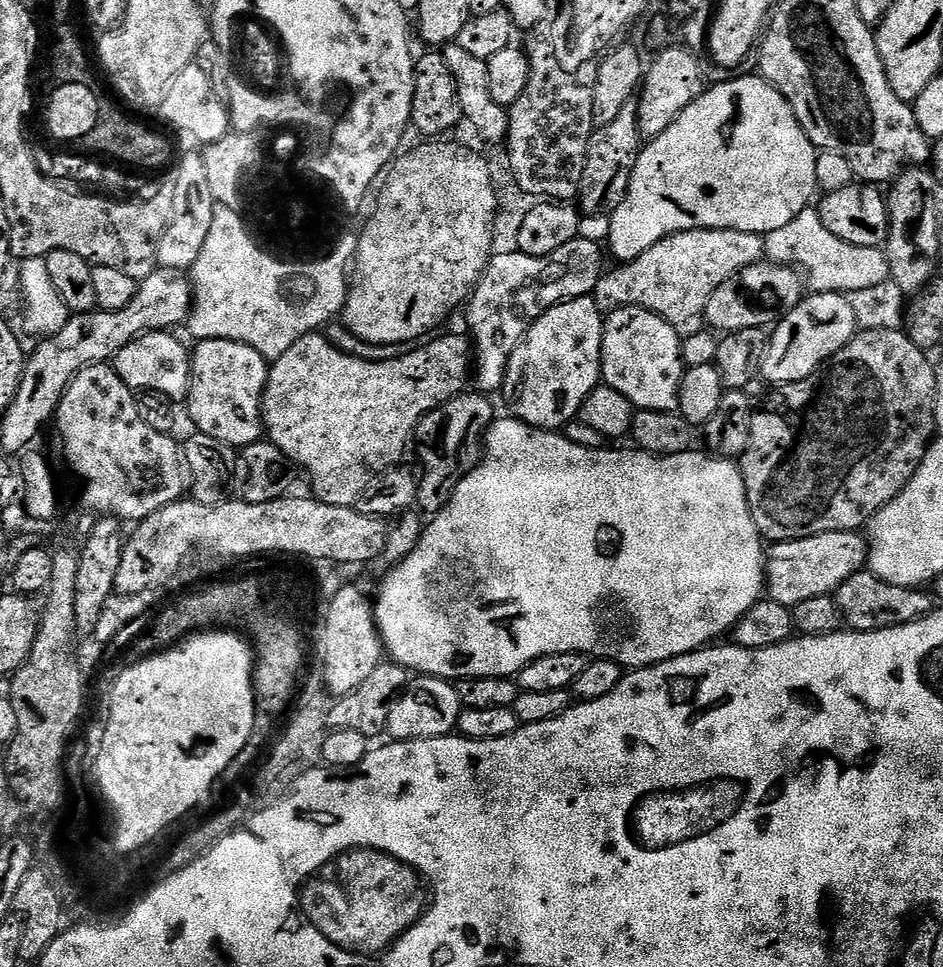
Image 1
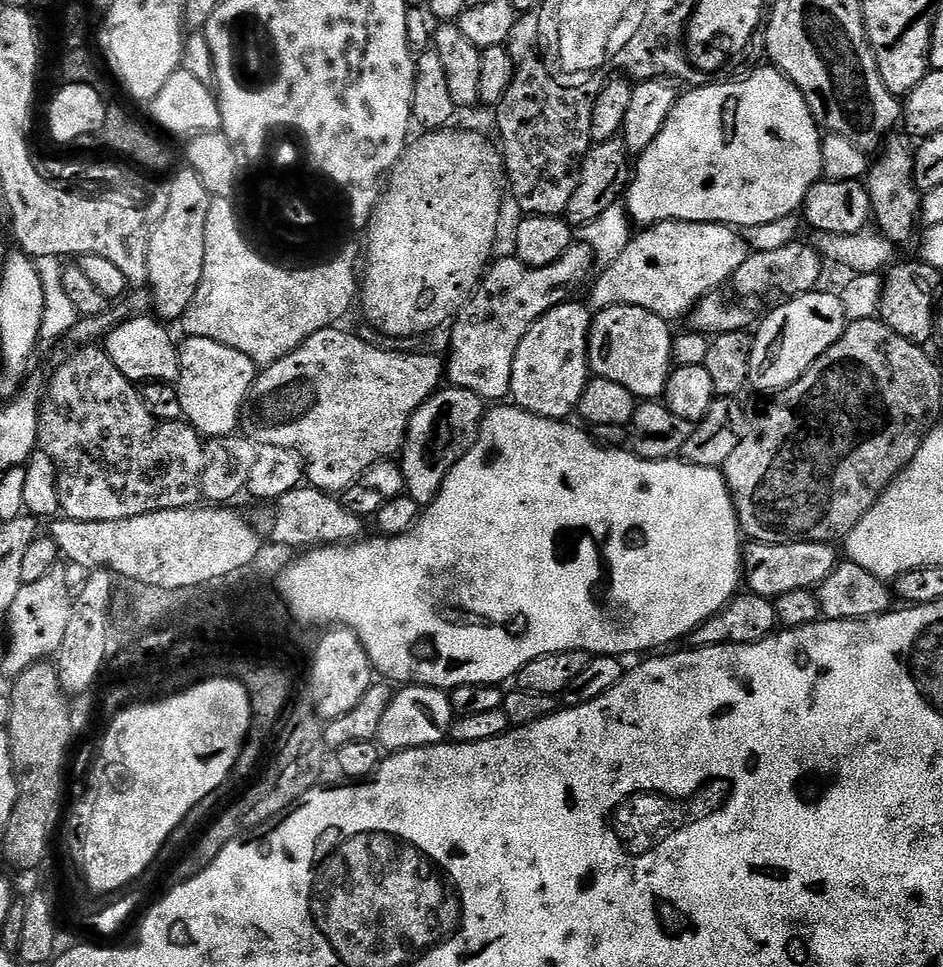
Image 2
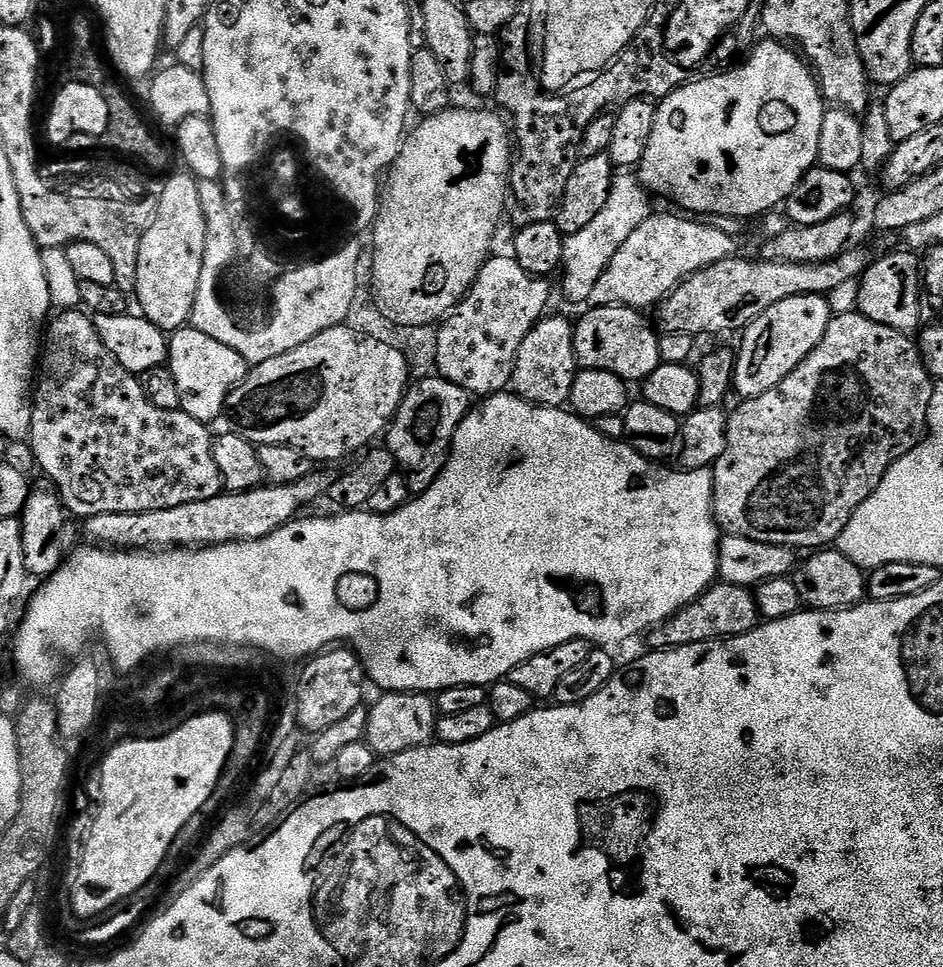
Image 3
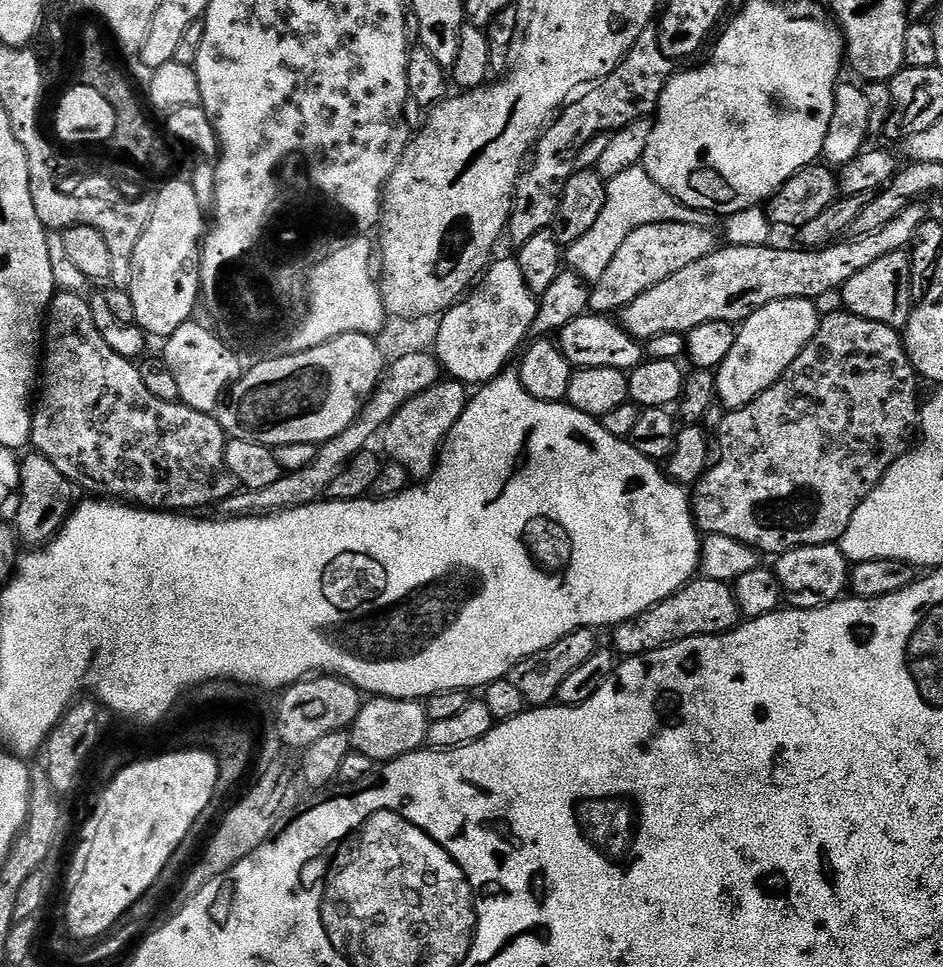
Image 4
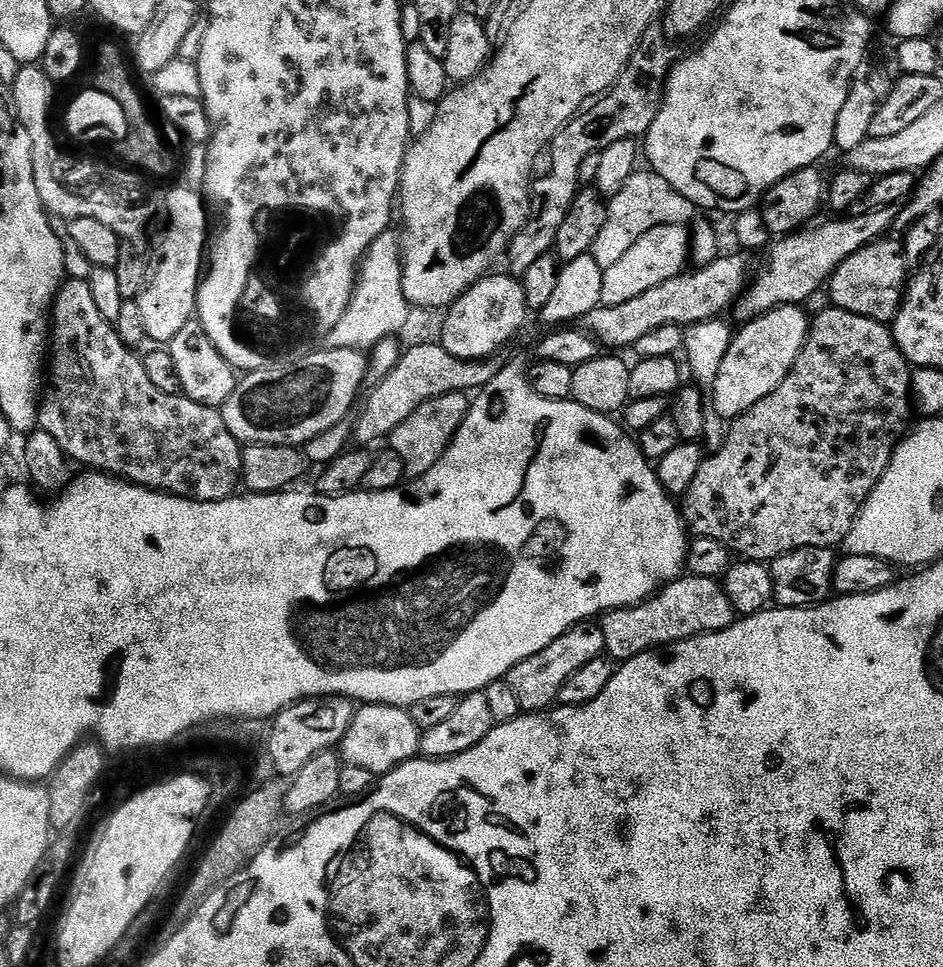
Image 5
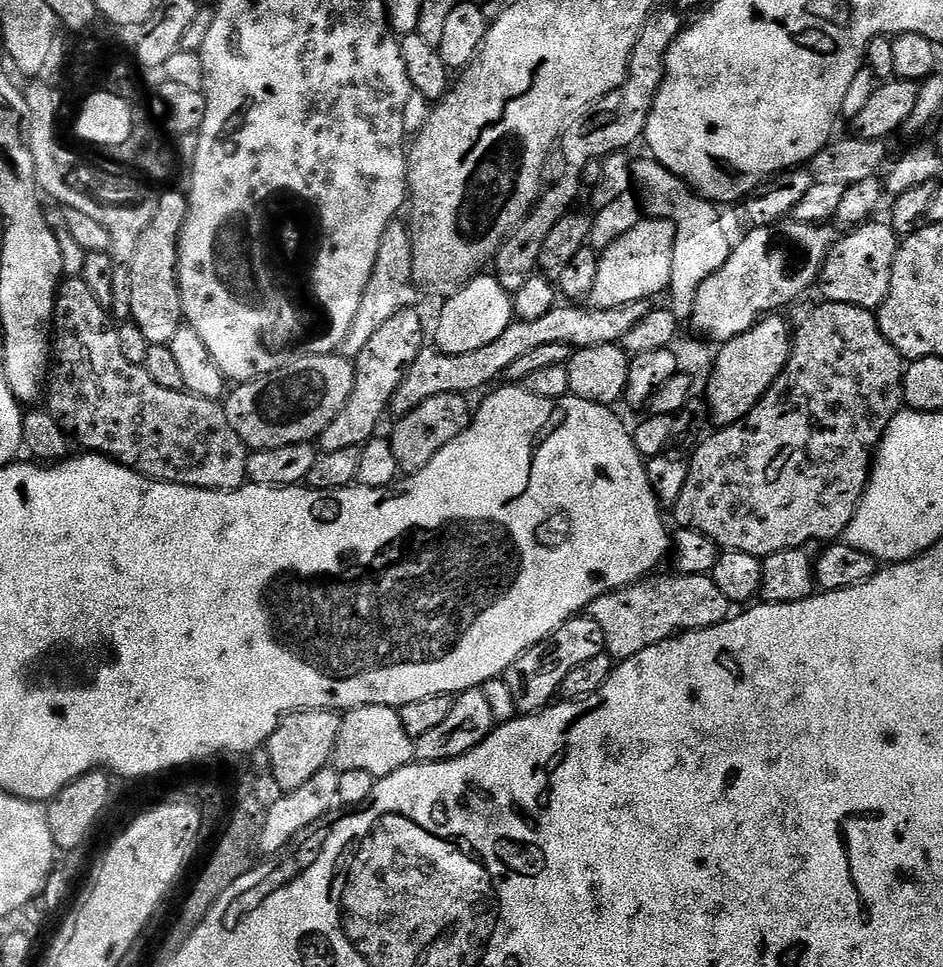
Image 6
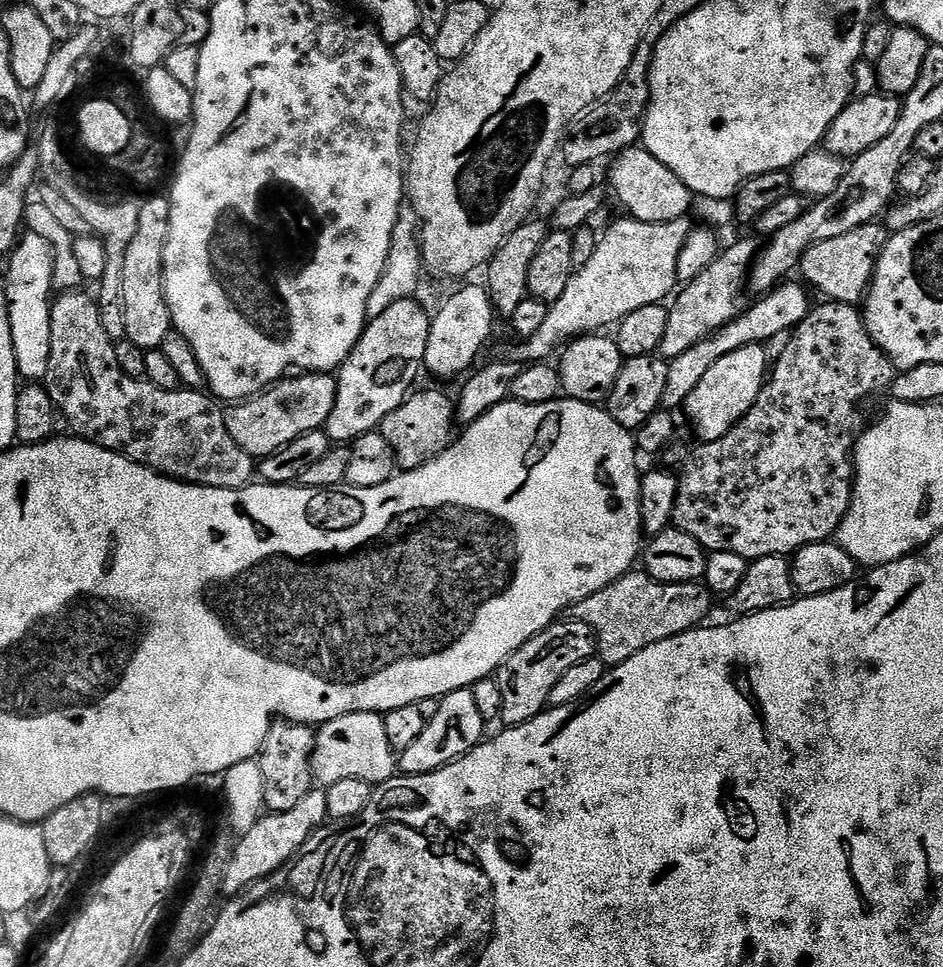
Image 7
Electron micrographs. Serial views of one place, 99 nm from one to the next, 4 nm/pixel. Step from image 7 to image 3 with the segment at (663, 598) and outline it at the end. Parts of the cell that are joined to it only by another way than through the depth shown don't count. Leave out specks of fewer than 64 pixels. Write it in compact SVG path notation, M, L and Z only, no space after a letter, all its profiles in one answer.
M716 582L697 600L690 602L690 606L686 606L663 624L657 624L651 629L646 636L649 644L647 647L652 650L663 650L690 646L694 642L728 640L732 636L741 636L754 630L761 620L753 589Z

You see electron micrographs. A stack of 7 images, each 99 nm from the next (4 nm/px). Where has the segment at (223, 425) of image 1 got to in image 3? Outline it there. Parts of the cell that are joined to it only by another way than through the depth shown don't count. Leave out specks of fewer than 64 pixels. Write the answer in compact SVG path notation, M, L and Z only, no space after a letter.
M185 326L171 333L168 341L167 368L178 381L178 394L182 394L181 412L190 414L198 422L211 425L226 412L228 396L243 382L248 375L250 366L230 346L222 346L214 338L202 334L202 330Z

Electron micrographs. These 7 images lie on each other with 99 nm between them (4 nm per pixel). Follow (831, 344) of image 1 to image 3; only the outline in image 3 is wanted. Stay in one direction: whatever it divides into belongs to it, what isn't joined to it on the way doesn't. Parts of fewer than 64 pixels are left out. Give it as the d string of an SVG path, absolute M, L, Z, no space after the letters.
M795 296L770 306L770 310L763 312L742 333L744 341L736 352L735 395L761 396L779 386L822 342L832 318L831 306L822 296Z

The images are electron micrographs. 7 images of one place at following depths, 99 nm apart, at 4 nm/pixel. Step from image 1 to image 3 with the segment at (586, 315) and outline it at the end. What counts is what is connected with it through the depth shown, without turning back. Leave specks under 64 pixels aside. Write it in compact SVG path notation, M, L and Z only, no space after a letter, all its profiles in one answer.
M548 314L526 334L522 346L518 346L518 358L510 385L515 395L532 404L543 404L545 408L558 408L568 404L574 378L578 371L573 321L564 316Z

